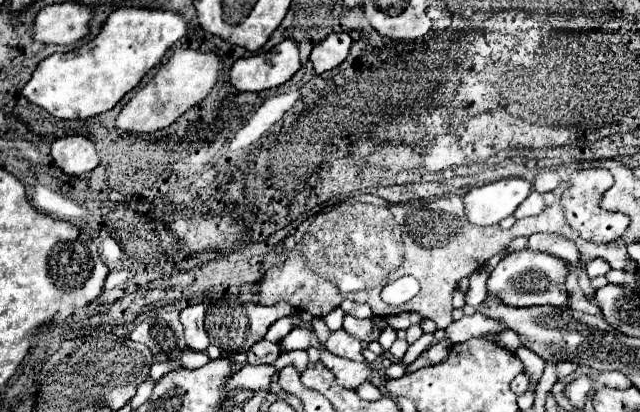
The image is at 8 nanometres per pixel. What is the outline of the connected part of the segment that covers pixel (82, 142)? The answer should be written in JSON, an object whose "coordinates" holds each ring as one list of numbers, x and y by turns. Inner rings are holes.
{"coordinates":[[63,137,53,141,51,157,55,165,71,177,79,177,83,173,93,171,99,165,99,155,95,153,93,143,87,137]]}

